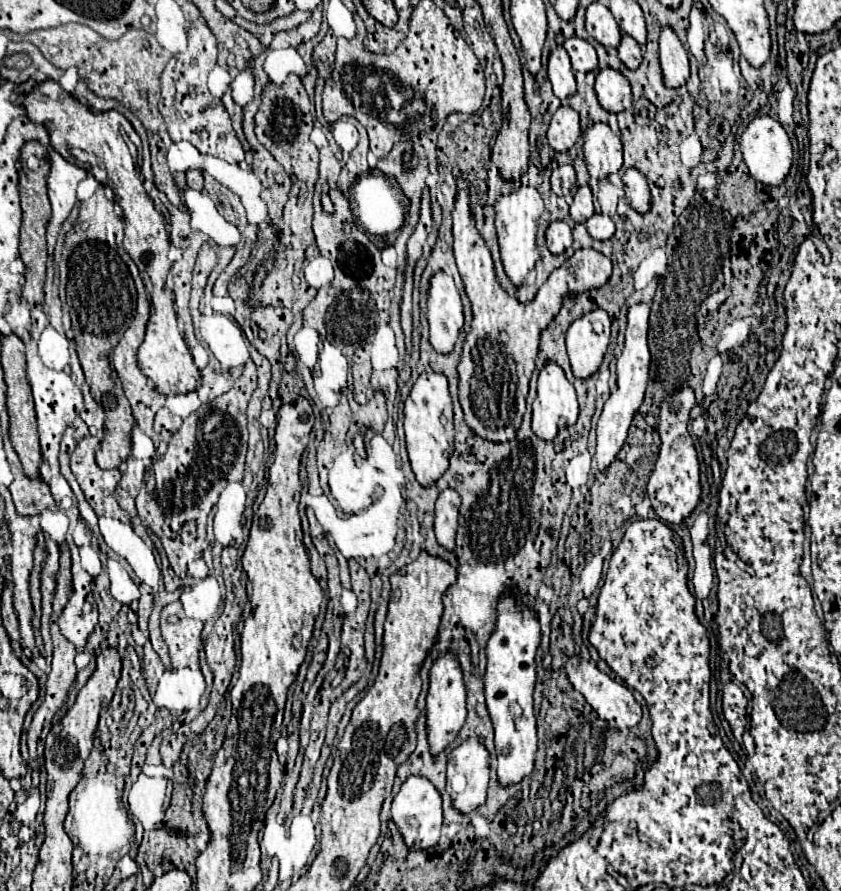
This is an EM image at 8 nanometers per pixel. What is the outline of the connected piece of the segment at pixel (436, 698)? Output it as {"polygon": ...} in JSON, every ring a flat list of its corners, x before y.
{"polygon":[[446,650,438,660,434,660,430,668,430,690,426,698,426,710,428,710,428,742,430,752,438,754,442,752,458,734,466,720,466,686,462,678,462,668,458,666,458,658]]}

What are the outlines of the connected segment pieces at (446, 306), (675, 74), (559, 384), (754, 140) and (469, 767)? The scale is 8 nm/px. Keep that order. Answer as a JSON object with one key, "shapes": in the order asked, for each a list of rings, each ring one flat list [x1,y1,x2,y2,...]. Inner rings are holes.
{"shapes":[[[436,272,430,278,428,288,428,322,430,322,430,344,448,354,458,338,464,324,462,302,452,276,446,272]],[[664,26,660,32,660,64,662,64,666,86,672,86,672,88,682,86,690,76,688,52,680,42,678,34,670,30,670,26]],[[546,362,538,376,538,396,532,404,532,430,544,440,552,440,560,426,574,424,578,418,576,390,564,376,564,370]],[[756,116,744,130,740,138,740,150,744,154,744,162,750,170,750,176,760,180,766,186,778,186,788,176,788,170,792,166,792,144,778,120,772,116]],[[466,738,448,756,446,790,454,798,454,808,470,812,486,802,490,780,490,752,482,738]]]}

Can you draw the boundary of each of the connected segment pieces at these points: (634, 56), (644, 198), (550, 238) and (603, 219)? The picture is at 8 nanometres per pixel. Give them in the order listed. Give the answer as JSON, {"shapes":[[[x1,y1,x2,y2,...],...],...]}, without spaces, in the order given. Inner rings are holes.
{"shapes":[[[622,34,622,42,618,46,618,58,628,66,628,68,638,68,642,62,642,50,640,44,634,42,634,38,630,38,628,34]],[[628,168,622,174,622,182,624,182,624,190,626,190,626,200,630,202,630,206,638,212,648,212,650,208,650,190,646,184,646,178,642,172,638,172,636,168]],[[554,220,546,230,546,244,552,254,562,254,572,246,572,230,566,222]],[[594,214,586,222,586,228,592,238,612,238,614,236,614,222,606,214]]]}

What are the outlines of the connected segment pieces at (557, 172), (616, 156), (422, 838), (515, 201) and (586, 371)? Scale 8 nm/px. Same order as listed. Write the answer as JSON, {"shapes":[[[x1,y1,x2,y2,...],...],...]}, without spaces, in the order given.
{"shapes":[[[570,164,556,166,552,170,552,192,558,196,568,196,576,184,576,174]],[[592,124,584,130,584,158,590,176,606,178,622,168,622,142,608,124]],[[410,776,400,792,396,794,394,802,392,802,392,820,396,822,396,826,400,828,406,844,410,848,432,848,438,844,440,838,440,828,444,822,442,816,442,796,438,792,438,788,422,776]],[[520,184,510,194,500,194,498,202,494,204,494,210,496,210,496,232,498,232,498,244,500,244,500,256,504,262,504,270,510,276,510,280,516,286,520,286,526,274,534,268,534,262,538,258,536,230,538,230,538,218,544,210,544,202,534,186]],[[598,308,570,324,566,332,566,346,576,378,592,376,610,344,610,318,606,310]]]}

